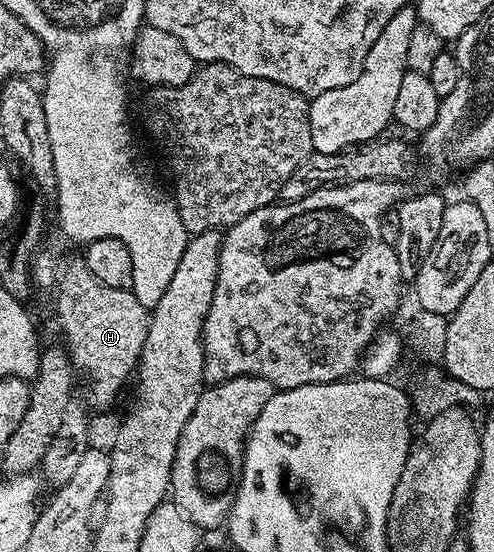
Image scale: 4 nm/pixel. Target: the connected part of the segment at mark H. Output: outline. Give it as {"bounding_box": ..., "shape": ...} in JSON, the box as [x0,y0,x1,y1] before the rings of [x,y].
{"bounding_box":[55,258,150,408],"shape":[[[84,258],[73,259],[65,268],[60,268],[55,292],[57,291],[57,323],[65,334],[64,346],[69,353],[69,360],[73,363],[74,372],[85,378],[89,386],[90,408],[109,407],[117,399],[117,394],[125,387],[125,382],[130,382],[131,376],[136,372],[138,363],[141,362],[143,345],[147,341],[147,329],[149,328],[150,308],[142,305],[134,297],[132,290],[111,289],[111,285],[103,285],[87,269]]]}

